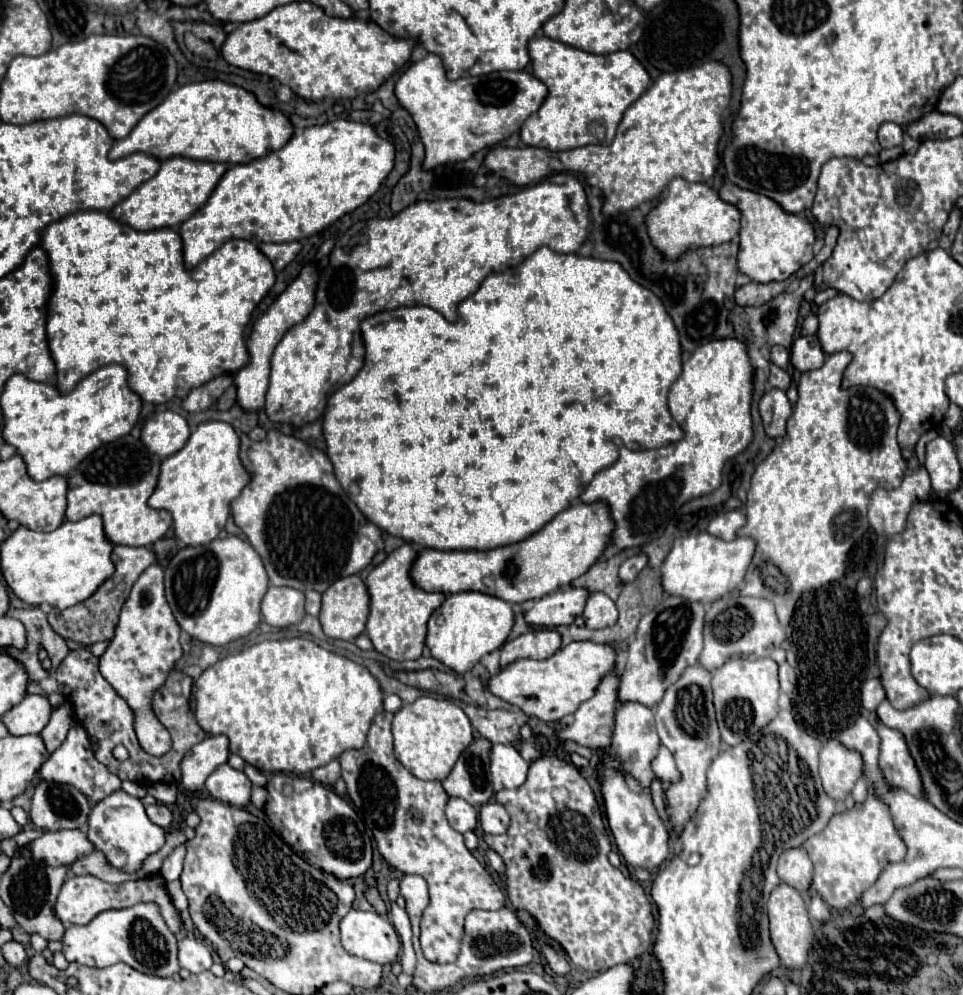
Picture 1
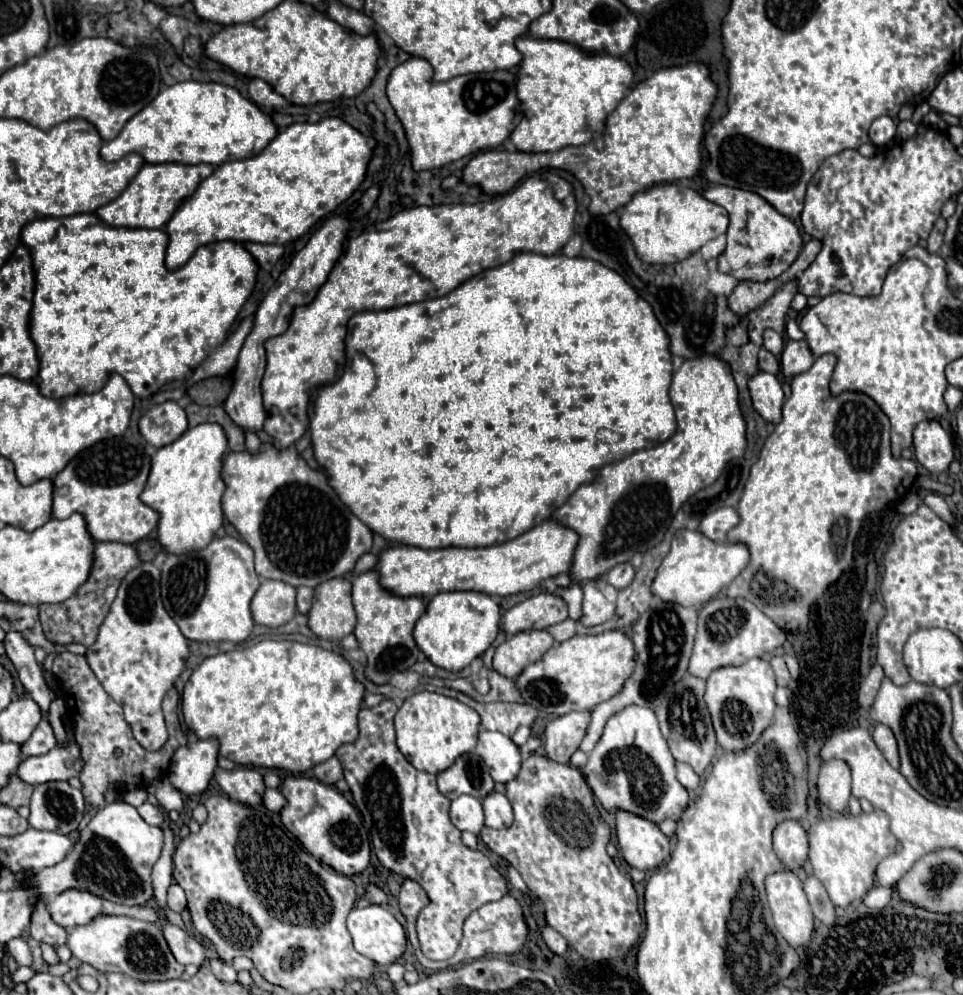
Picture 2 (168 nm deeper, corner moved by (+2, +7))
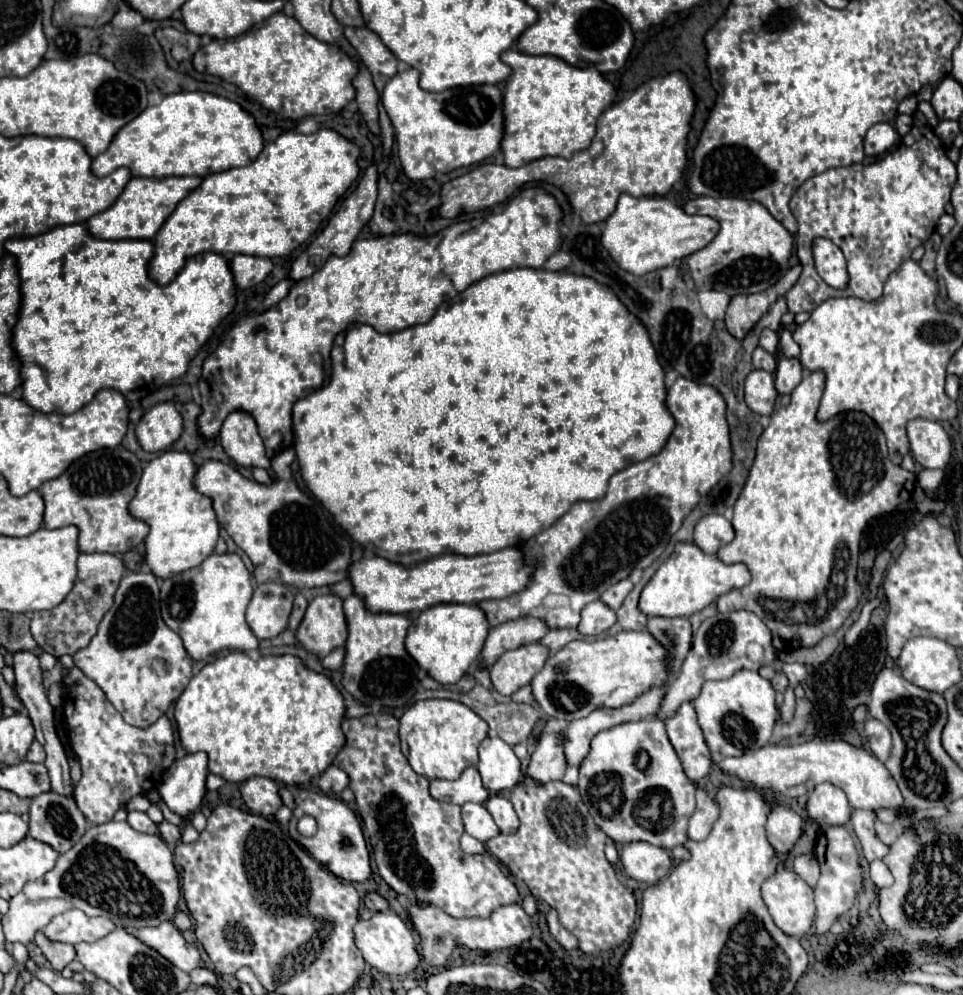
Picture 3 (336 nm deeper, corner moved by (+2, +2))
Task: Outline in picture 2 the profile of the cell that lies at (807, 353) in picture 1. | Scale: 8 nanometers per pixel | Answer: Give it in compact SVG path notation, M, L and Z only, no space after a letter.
M800 339L800 341L786 341L786 347L782 351L782 373L784 377L794 377L798 373L804 373L808 371L808 367L812 367L814 363L814 355L806 343L806 339Z

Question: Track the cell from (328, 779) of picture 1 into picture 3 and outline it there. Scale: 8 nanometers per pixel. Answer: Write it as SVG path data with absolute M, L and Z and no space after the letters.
M330 766L318 780L318 786L324 794L340 794L348 786L348 776L338 766Z

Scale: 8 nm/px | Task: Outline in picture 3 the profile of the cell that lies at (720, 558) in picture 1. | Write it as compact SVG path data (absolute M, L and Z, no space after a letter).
M678 542L672 556L656 570L650 582L644 586L640 594L638 608L646 616L692 616L716 602L722 594L742 588L750 582L750 572L744 564L724 564L716 556L704 554L696 544Z

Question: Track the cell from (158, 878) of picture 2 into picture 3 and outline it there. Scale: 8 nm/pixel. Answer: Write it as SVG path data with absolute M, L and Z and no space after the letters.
M162 922L156 928L140 928L140 930L134 930L132 934L142 944L148 944L156 952L160 952L160 956L164 956L184 972L190 972L200 964L198 948L194 944L188 944L172 922Z

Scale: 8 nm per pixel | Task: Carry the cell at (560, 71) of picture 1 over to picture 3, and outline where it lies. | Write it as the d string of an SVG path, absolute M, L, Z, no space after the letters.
M508 50L500 56L512 68L510 80L504 90L504 136L500 150L508 168L520 168L544 156L570 158L574 152L586 150L596 134L596 120L616 96L614 86L596 68L576 68L554 56L528 56L518 50Z

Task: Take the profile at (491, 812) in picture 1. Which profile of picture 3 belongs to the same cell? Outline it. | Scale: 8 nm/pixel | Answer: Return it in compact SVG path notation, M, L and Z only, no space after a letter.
M492 796L486 802L486 808L492 814L492 818L496 820L502 834L512 834L520 826L518 816L516 816L516 812L514 812L514 808L506 796Z

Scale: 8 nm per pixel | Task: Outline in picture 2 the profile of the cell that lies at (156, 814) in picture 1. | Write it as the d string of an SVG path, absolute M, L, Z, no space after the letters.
M142 803L140 807L138 807L138 813L142 815L142 819L146 821L146 823L150 823L150 825L156 825L156 827L160 827L164 821L166 821L166 815L164 815L164 811L160 809L160 807L154 807L152 803Z

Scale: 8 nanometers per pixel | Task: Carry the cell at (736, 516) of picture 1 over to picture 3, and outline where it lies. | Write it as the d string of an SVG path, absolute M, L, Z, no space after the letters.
M710 514L700 518L694 528L694 544L708 554L716 554L720 546L732 542L734 528L722 514Z

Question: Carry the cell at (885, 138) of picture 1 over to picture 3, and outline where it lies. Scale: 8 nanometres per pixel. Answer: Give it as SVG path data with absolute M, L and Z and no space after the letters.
M874 124L864 138L864 152L866 156L880 156L890 150L898 138L900 136L892 124Z

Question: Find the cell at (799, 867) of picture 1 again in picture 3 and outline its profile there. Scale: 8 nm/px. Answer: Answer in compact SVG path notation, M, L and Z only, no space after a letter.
M784 804L772 806L766 822L768 842L776 852L788 854L802 834L802 818Z

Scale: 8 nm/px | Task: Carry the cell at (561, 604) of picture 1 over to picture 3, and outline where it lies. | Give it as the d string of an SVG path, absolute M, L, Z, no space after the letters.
M518 618L490 628L484 648L480 652L480 668L490 668L504 652L524 644L538 642L548 632L548 626L538 618Z

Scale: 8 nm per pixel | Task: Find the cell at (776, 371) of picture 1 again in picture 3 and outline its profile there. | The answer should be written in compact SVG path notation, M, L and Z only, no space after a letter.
M760 346L752 354L752 362L754 362L754 368L762 368L762 370L766 370L770 374L776 370L776 356L772 356L770 352L766 352Z

